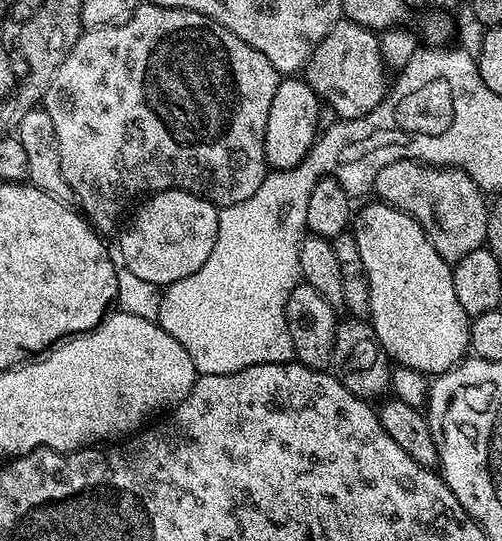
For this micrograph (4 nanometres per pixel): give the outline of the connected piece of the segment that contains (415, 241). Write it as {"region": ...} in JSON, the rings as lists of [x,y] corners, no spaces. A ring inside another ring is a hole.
{"region":[[[373,200],[362,211],[355,213],[352,218],[352,233],[356,240],[356,248],[360,248],[360,260],[364,260],[364,268],[368,276],[368,288],[372,296],[372,304],[370,305],[369,323],[374,327],[376,336],[380,340],[380,344],[386,349],[386,355],[390,357],[397,365],[407,366],[408,368],[416,368],[420,372],[424,372],[428,376],[437,376],[451,370],[453,366],[458,365],[467,357],[470,350],[470,323],[472,321],[469,314],[464,312],[464,308],[460,308],[460,300],[456,300],[456,288],[454,287],[454,271],[451,263],[444,261],[440,256],[440,252],[436,252],[436,248],[432,248],[432,244],[428,240],[428,236],[424,232],[424,228],[420,228],[420,224],[412,216],[408,216],[404,212],[400,212],[395,206],[390,206],[381,200]]]}

